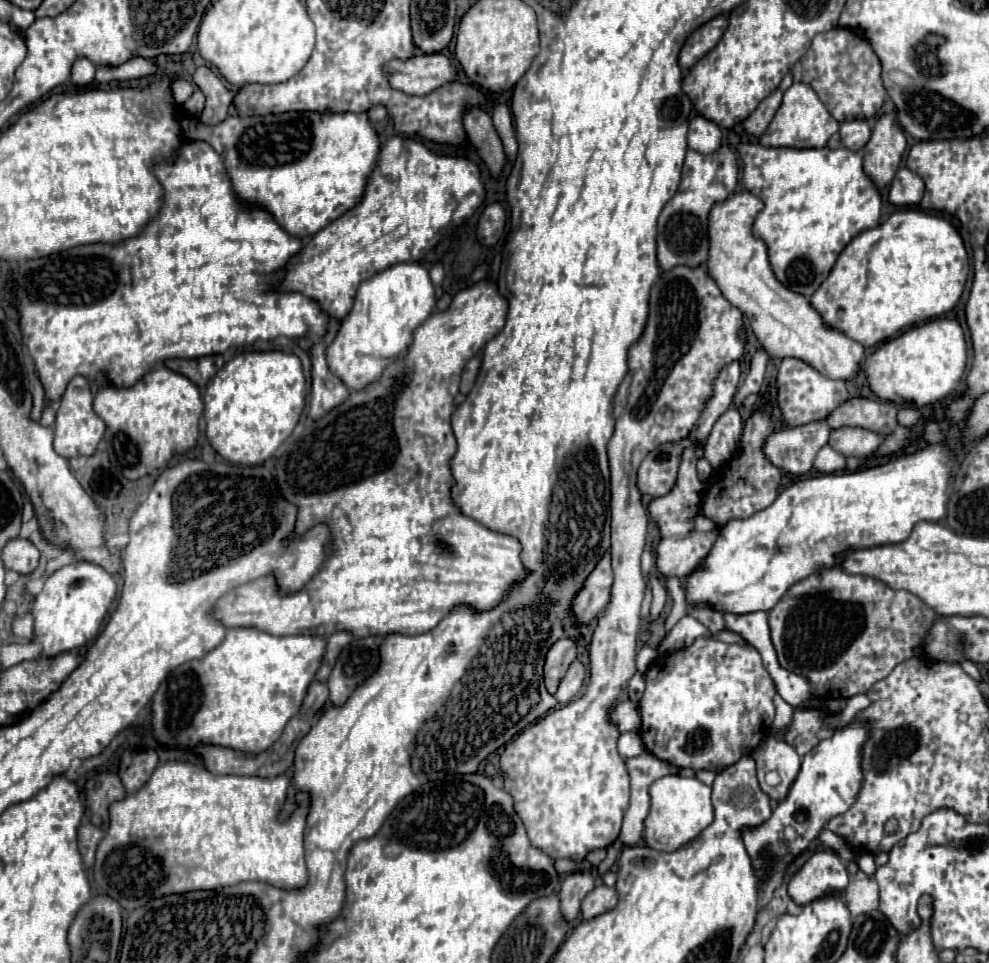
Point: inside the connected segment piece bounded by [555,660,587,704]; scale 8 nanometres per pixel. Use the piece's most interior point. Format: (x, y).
(571, 684)

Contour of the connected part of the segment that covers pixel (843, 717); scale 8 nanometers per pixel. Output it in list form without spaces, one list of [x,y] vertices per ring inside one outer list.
[[[855,694],[855,696],[851,698],[851,702],[847,700],[847,706],[839,712],[839,716],[831,716],[831,718],[827,718],[827,724],[829,724],[829,726],[845,724],[845,722],[849,722],[857,712],[865,710],[869,704],[871,704],[871,700],[869,700],[865,694]]]

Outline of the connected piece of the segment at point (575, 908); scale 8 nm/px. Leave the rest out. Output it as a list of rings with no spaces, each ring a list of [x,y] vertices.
[[[587,870],[573,872],[563,880],[561,890],[559,890],[559,898],[561,898],[563,916],[567,916],[567,920],[573,920],[579,914],[583,896],[587,892],[591,892],[593,888],[595,888],[595,878]]]

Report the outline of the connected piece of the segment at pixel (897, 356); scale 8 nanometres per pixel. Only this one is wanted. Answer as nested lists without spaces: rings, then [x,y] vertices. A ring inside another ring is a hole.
[[[937,318],[915,326],[905,334],[887,340],[881,348],[869,354],[865,368],[869,386],[879,398],[897,402],[899,396],[915,406],[935,404],[959,388],[967,368],[967,344],[963,328],[951,318]]]

